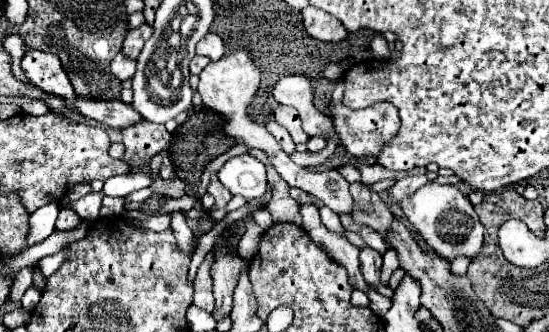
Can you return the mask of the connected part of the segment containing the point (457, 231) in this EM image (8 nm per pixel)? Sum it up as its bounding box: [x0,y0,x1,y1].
[400,182,484,260]

